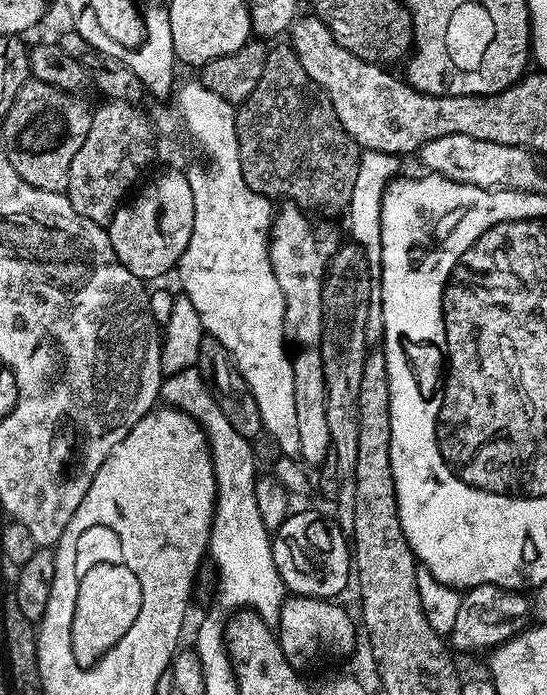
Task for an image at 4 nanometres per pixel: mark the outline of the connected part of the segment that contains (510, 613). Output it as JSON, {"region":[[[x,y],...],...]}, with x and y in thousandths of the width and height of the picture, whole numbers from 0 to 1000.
{"region":[[[883,840],[854,847],[843,856],[837,883],[830,889],[830,906],[823,911],[823,927],[835,940],[870,938],[876,932],[898,935],[909,927],[921,927],[949,909],[960,908],[967,892],[969,863],[956,850],[923,849],[901,840]]]}

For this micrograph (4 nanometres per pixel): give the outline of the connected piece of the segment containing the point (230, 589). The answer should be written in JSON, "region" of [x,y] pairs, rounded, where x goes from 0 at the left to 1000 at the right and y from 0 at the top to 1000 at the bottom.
{"region":[[[360,528],[305,537],[293,550],[293,576],[309,587],[324,587],[351,599],[369,613],[388,649],[395,689],[395,732],[388,735],[388,773],[380,776],[384,806],[395,810],[402,847],[395,863],[422,878],[461,876],[492,899],[503,899],[527,850],[501,813],[497,768],[479,750],[466,717],[468,650],[463,635],[442,630],[406,596],[395,571],[377,555]]]}

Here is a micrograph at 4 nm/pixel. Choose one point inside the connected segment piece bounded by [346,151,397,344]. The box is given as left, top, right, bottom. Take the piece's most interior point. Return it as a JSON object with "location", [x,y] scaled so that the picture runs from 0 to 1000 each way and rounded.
{"location":[687,245]}

